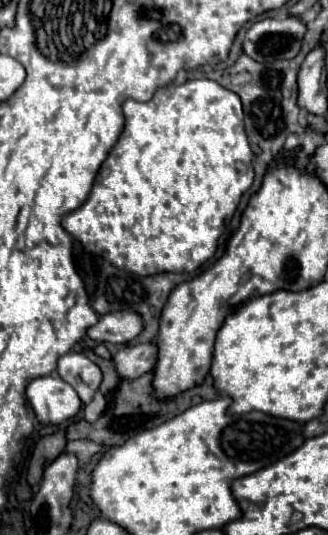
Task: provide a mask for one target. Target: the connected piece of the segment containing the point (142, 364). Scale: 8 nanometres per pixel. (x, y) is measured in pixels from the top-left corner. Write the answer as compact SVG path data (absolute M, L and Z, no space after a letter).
M135 344L117 350L113 362L119 378L139 378L141 374L153 370L155 358L157 358L155 344Z

